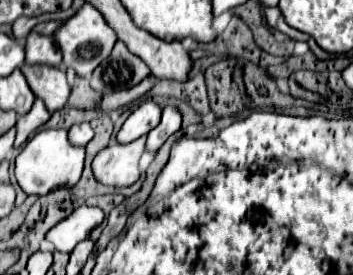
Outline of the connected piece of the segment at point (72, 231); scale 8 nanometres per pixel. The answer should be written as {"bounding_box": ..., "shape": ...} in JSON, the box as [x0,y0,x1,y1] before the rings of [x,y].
{"bounding_box":[46,205,104,253],"shape":[[[82,205],[72,215],[68,215],[64,221],[60,221],[56,227],[52,227],[46,235],[50,243],[62,253],[70,253],[80,241],[88,239],[92,229],[96,229],[104,219],[102,209]]]}

